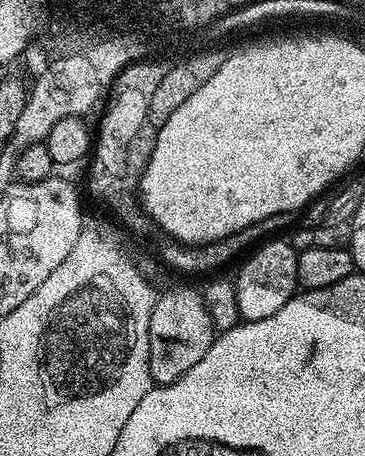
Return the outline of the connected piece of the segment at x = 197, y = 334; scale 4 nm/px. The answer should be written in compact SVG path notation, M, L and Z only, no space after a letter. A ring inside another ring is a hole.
M170 289L167 293L159 292L154 298L154 306L148 319L148 363L150 364L150 379L154 385L176 383L180 375L188 375L204 355L208 355L208 347L212 347L216 330L208 315L208 307L204 307L201 292L195 289Z

